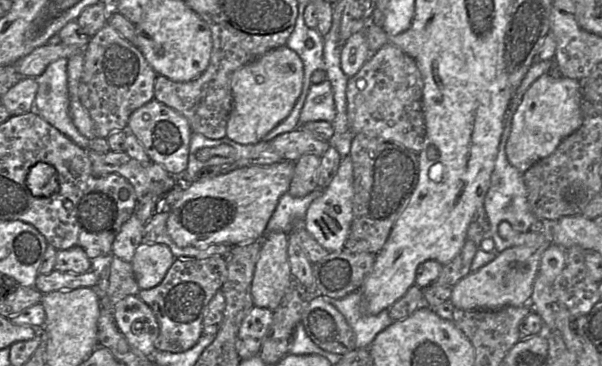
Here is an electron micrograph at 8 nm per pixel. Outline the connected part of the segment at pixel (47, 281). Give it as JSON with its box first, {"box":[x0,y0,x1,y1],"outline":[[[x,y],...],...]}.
{"box":[34,270,99,294],"outline":[[[53,270],[48,274],[39,274],[34,288],[42,294],[60,290],[72,290],[80,287],[94,287],[99,281],[99,275],[94,270],[82,274],[60,272]]]}

